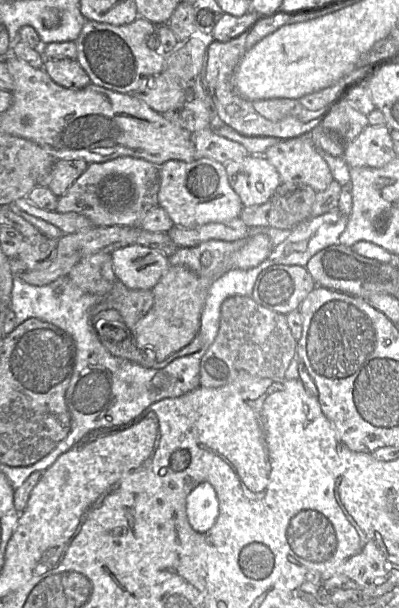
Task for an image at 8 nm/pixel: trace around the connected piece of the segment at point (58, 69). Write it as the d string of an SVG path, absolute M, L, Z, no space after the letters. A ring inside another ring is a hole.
M45 59L43 69L54 82L66 88L80 89L91 83L76 59Z

